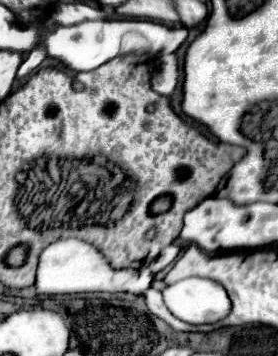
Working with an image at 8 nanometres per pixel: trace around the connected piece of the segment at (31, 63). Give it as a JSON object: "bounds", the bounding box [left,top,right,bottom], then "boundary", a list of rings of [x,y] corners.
{"bounds":[18,44,46,78],"boundary":[[[42,44],[40,46],[34,46],[34,50],[26,56],[26,60],[22,62],[22,66],[18,68],[18,78],[24,78],[32,70],[36,70],[44,58],[46,58],[46,48],[42,48]]]}

